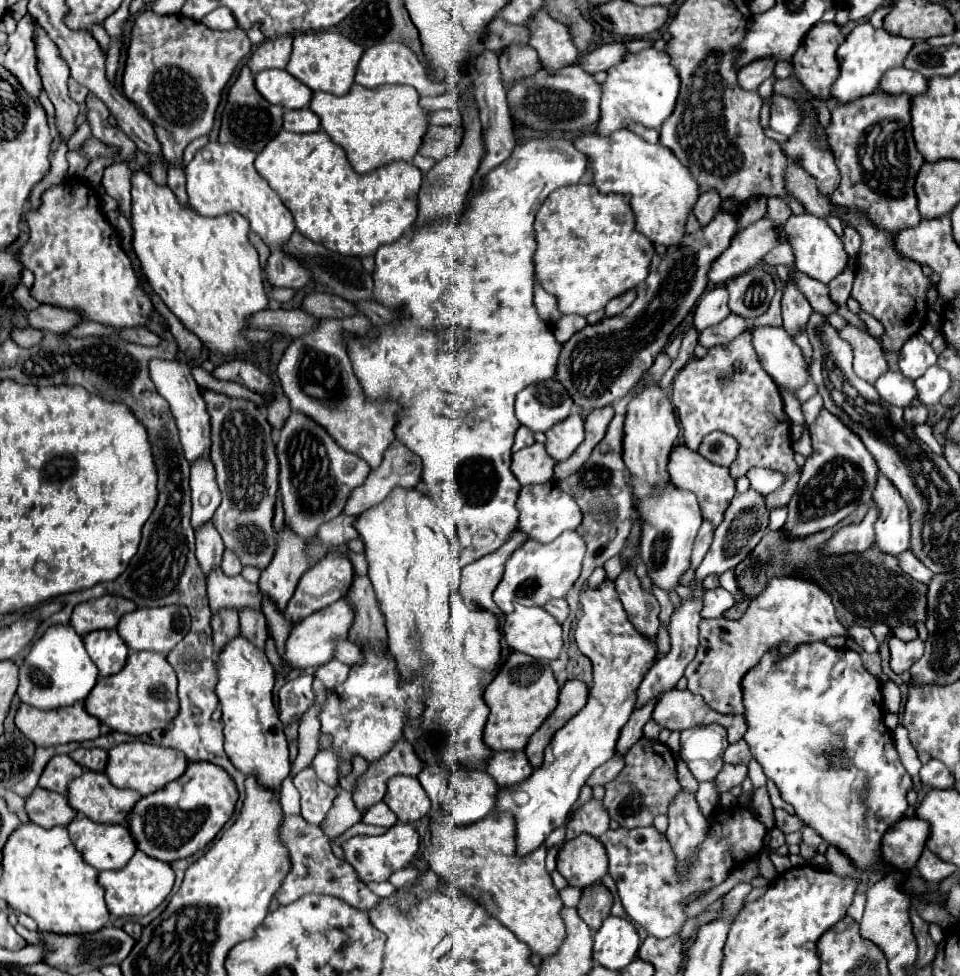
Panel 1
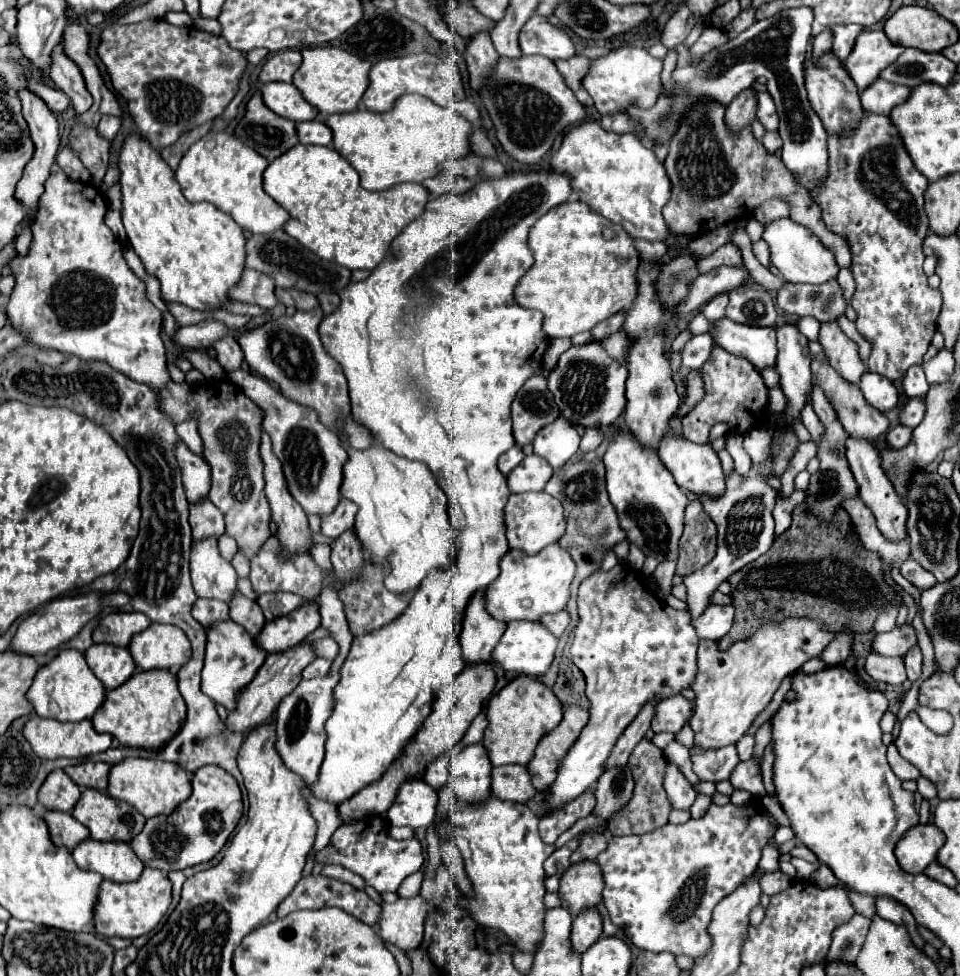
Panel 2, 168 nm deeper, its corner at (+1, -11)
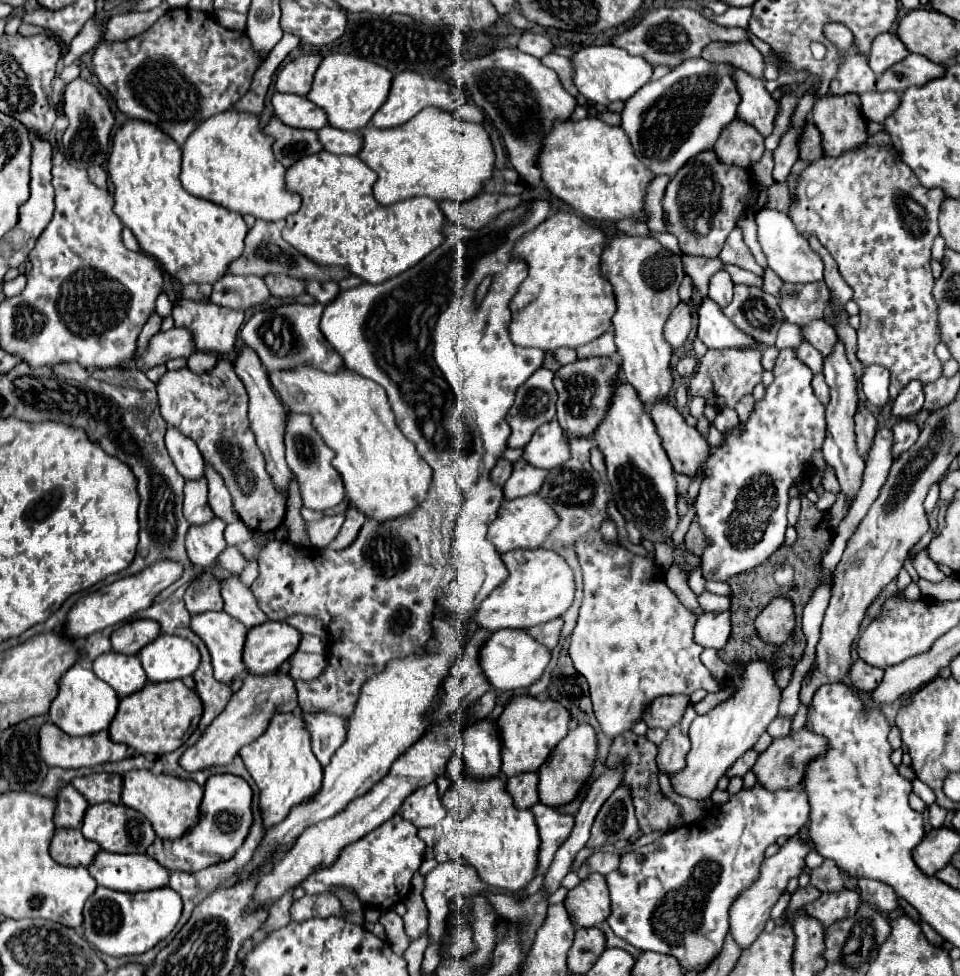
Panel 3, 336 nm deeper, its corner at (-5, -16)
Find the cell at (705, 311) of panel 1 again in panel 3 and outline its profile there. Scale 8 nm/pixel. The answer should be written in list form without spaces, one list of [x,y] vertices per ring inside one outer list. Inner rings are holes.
[[[719,270],[709,280],[709,298],[719,304],[719,308],[725,308],[733,300],[733,282],[725,270]]]

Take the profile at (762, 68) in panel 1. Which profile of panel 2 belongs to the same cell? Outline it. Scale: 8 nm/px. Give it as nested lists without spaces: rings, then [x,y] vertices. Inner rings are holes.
[[[749,87],[741,95],[737,95],[725,111],[725,123],[731,133],[739,133],[743,127],[751,125],[755,119],[755,89]]]

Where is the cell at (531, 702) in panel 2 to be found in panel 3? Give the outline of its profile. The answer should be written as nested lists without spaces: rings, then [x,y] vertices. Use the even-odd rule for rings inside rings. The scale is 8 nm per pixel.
[[[529,694],[511,696],[505,704],[503,714],[497,720],[501,738],[503,738],[503,766],[501,772],[505,776],[515,776],[519,772],[535,772],[551,750],[567,736],[569,732],[569,712],[555,704],[553,700],[539,700]]]

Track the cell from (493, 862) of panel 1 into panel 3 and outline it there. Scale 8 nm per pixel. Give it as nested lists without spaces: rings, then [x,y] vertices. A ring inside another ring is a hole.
[[[461,776],[451,784],[443,798],[447,816],[441,822],[441,836],[434,847],[438,863],[459,852],[479,874],[479,878],[499,890],[519,894],[537,876],[539,868],[539,830],[531,810],[519,810],[513,806],[511,796],[505,792],[505,780],[473,780]]]

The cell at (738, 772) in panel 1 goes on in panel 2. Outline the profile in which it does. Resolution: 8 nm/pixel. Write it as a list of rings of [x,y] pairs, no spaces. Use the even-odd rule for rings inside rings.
[[[751,757],[747,763],[739,763],[731,773],[731,783],[737,789],[749,791],[753,797],[761,799],[765,795],[763,777],[761,777],[761,759]]]

